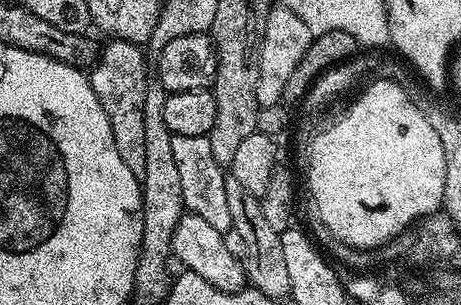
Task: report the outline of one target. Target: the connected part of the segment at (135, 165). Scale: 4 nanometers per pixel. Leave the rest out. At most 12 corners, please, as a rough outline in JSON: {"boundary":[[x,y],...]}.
{"boundary":[[101,46],[88,73],[120,159],[144,175],[147,54]]}

